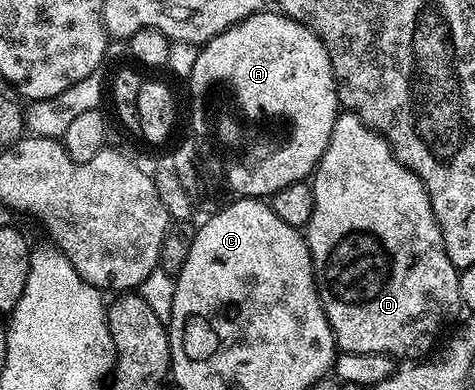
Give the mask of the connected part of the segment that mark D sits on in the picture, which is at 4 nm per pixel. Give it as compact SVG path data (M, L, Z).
M343 110L332 125L328 149L324 149L314 168L312 186L314 208L304 234L314 266L314 284L335 344L342 351L384 353L395 361L414 361L425 356L454 307L459 306L459 268L452 265L444 249L422 182L394 156L379 131L360 121L358 115Z

